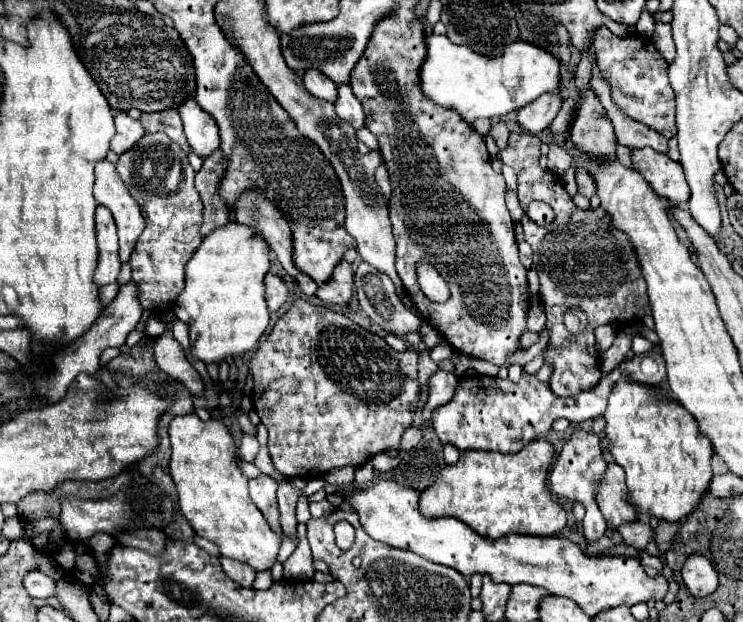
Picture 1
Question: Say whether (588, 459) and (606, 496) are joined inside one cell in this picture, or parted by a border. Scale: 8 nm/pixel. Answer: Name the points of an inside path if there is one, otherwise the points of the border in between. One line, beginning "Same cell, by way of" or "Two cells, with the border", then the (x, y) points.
Two cells, with the border (609, 464), (606, 475), (602, 478), (602, 483), (598, 486), (596, 492), (596, 502), (606, 519), (607, 531), (609, 532)

